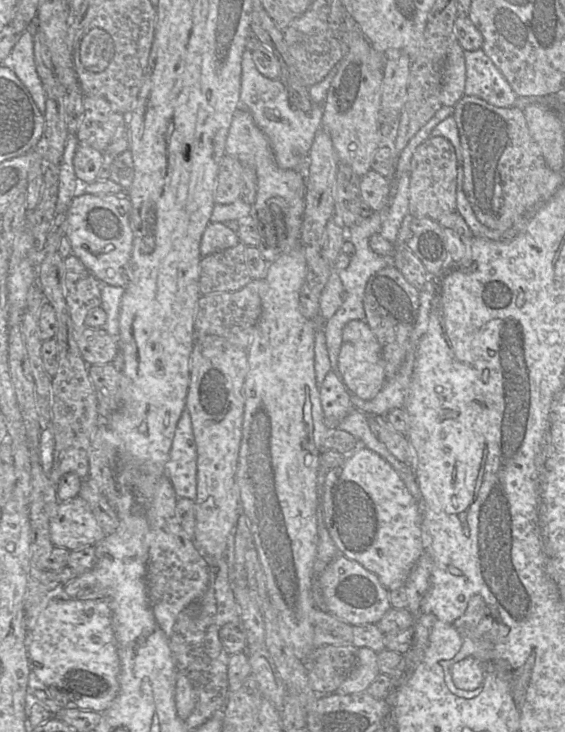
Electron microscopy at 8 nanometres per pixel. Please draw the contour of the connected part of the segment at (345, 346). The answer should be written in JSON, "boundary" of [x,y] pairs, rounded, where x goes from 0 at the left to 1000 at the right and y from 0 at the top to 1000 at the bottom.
{"boundary":[[[623,437],[611,444],[605,454],[596,510],[618,537],[641,546],[660,545],[681,525],[681,499],[676,478],[667,462],[646,439]]]}

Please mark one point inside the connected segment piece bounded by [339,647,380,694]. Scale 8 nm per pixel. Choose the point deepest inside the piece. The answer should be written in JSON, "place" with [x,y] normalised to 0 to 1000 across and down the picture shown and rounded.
{"place":[648,914]}

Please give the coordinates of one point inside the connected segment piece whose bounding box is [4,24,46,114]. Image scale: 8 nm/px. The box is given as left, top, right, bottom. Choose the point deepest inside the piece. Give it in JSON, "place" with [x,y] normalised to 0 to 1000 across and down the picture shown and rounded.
{"place":[37,81]}

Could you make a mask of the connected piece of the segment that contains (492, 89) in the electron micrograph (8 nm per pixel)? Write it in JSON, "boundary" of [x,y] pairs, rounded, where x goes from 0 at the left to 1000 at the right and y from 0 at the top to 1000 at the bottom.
{"boundary":[[[851,66],[839,70],[821,68],[821,79],[823,130],[848,133],[876,146],[912,145],[917,131]]]}

